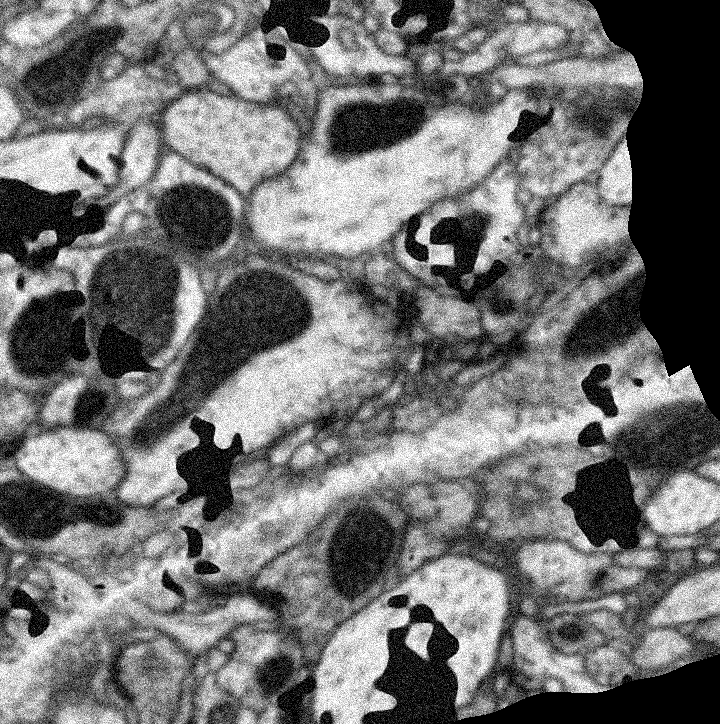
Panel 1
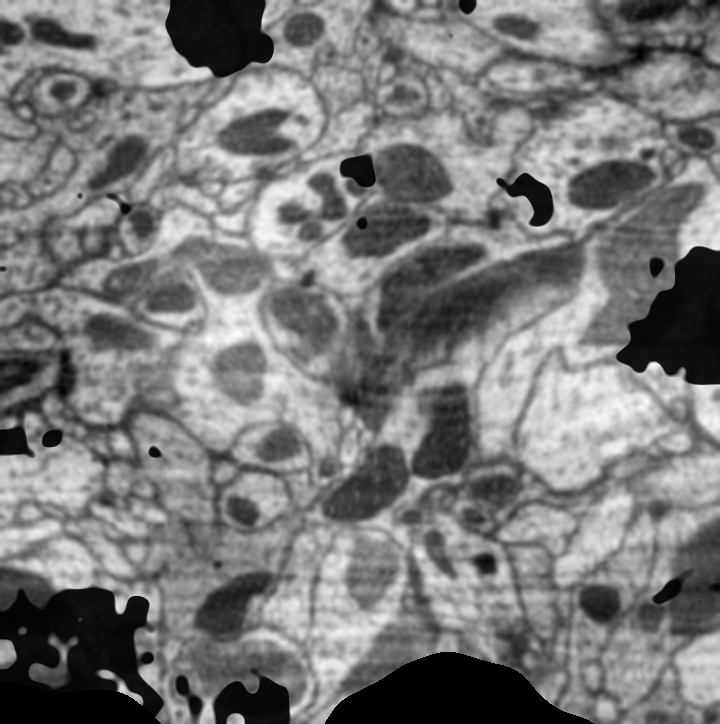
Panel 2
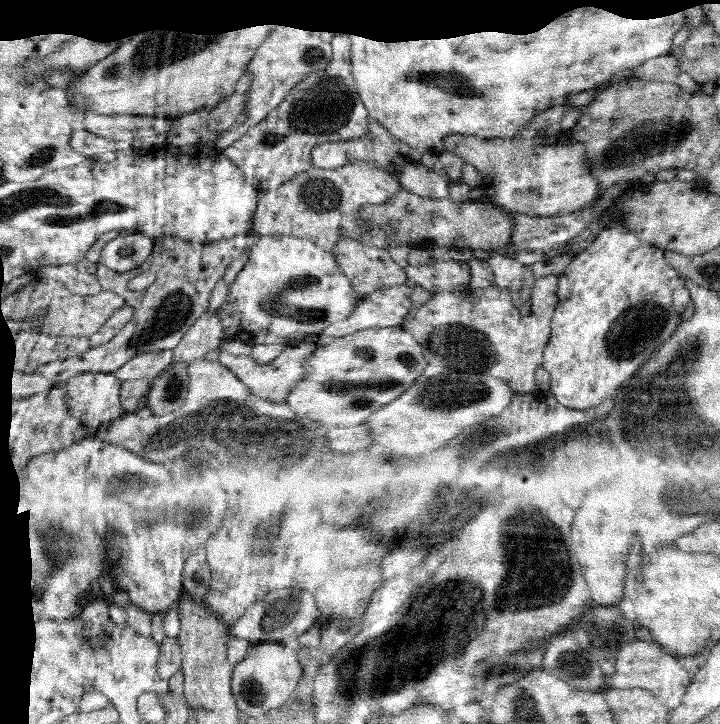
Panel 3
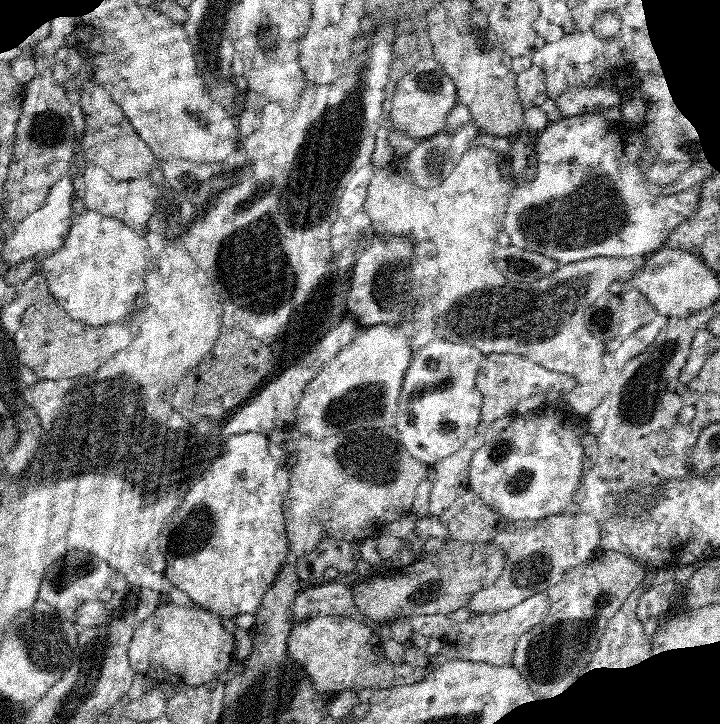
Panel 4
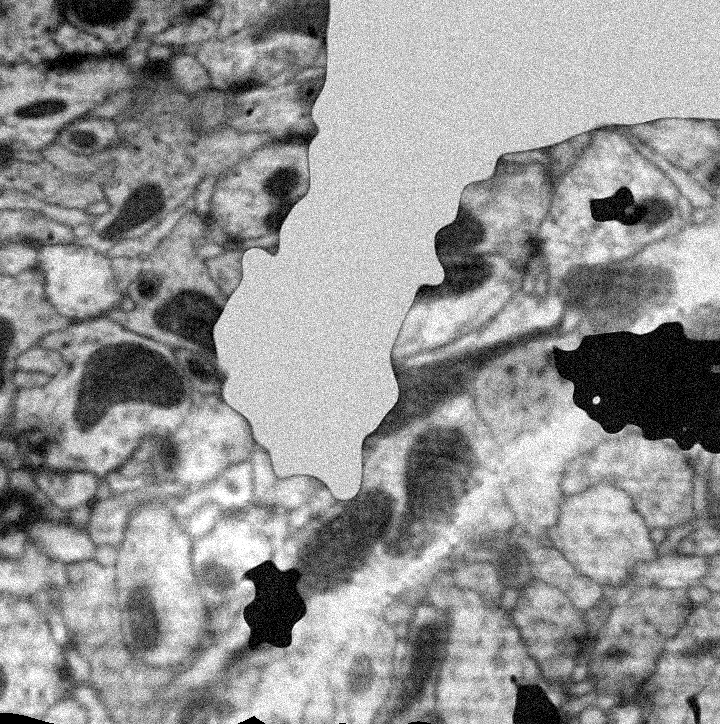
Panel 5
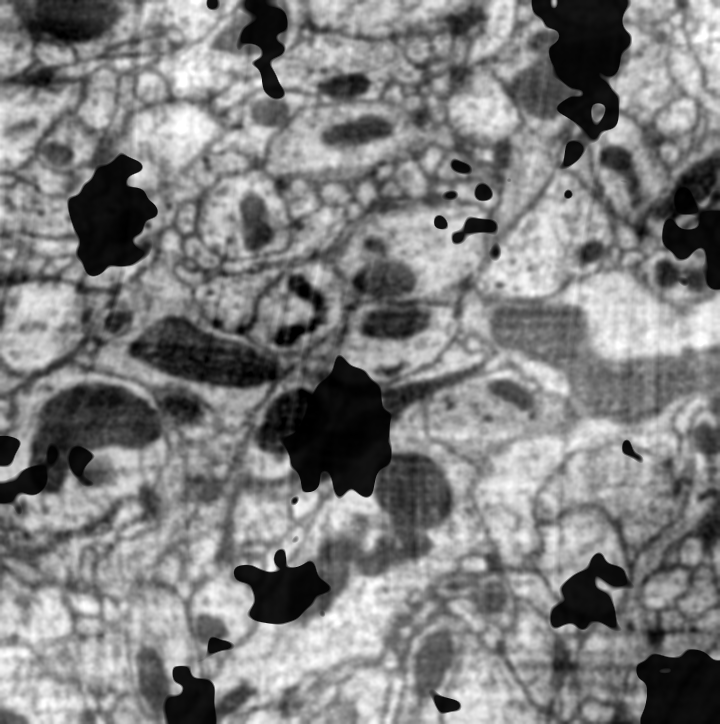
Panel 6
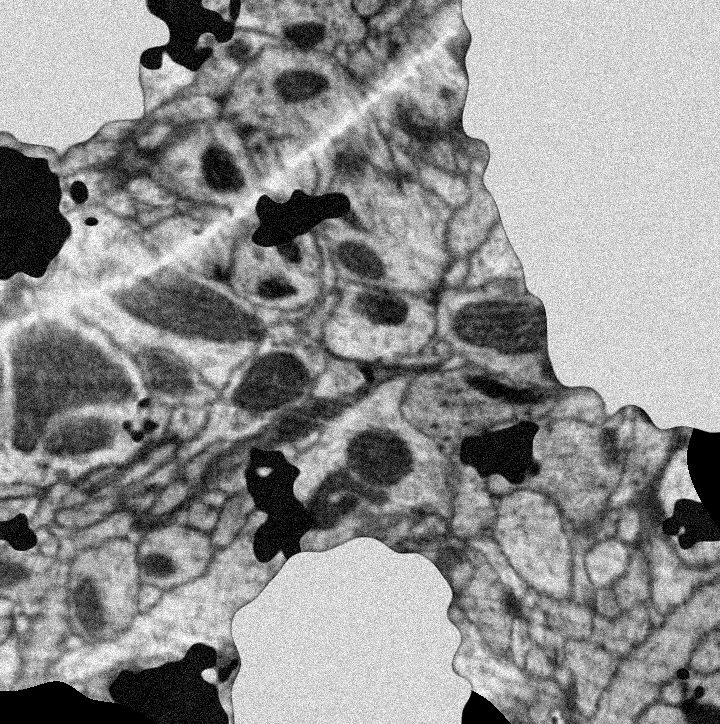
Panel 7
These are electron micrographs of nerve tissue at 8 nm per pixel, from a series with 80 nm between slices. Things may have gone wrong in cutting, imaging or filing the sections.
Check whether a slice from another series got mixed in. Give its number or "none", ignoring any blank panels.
1

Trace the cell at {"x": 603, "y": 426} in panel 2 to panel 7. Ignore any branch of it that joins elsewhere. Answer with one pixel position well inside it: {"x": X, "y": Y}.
{"x": 538, "y": 550}

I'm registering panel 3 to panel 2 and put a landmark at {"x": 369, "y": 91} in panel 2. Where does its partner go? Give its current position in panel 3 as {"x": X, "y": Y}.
{"x": 402, "y": 271}

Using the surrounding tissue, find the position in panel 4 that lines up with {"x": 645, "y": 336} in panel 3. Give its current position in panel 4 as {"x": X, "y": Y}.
{"x": 184, "y": 529}

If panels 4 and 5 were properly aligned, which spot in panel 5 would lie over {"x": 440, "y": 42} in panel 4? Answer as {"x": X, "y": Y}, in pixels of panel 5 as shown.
{"x": 187, "y": 610}

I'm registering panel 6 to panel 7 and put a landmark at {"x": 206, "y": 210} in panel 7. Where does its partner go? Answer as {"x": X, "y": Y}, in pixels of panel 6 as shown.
{"x": 248, "y": 266}

